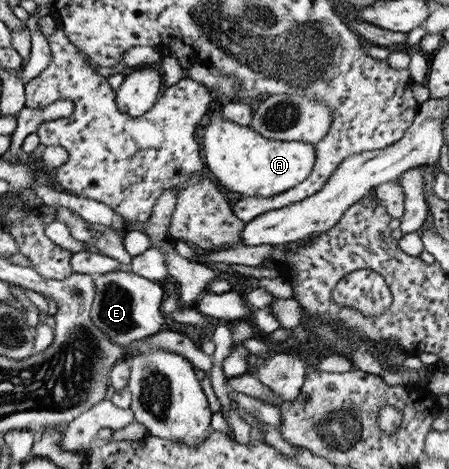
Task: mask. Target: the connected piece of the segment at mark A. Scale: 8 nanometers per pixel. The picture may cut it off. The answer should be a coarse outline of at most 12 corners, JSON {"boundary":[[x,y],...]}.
{"boundary":[[209,112],[205,166],[235,196],[303,182],[315,145],[263,138]]}

